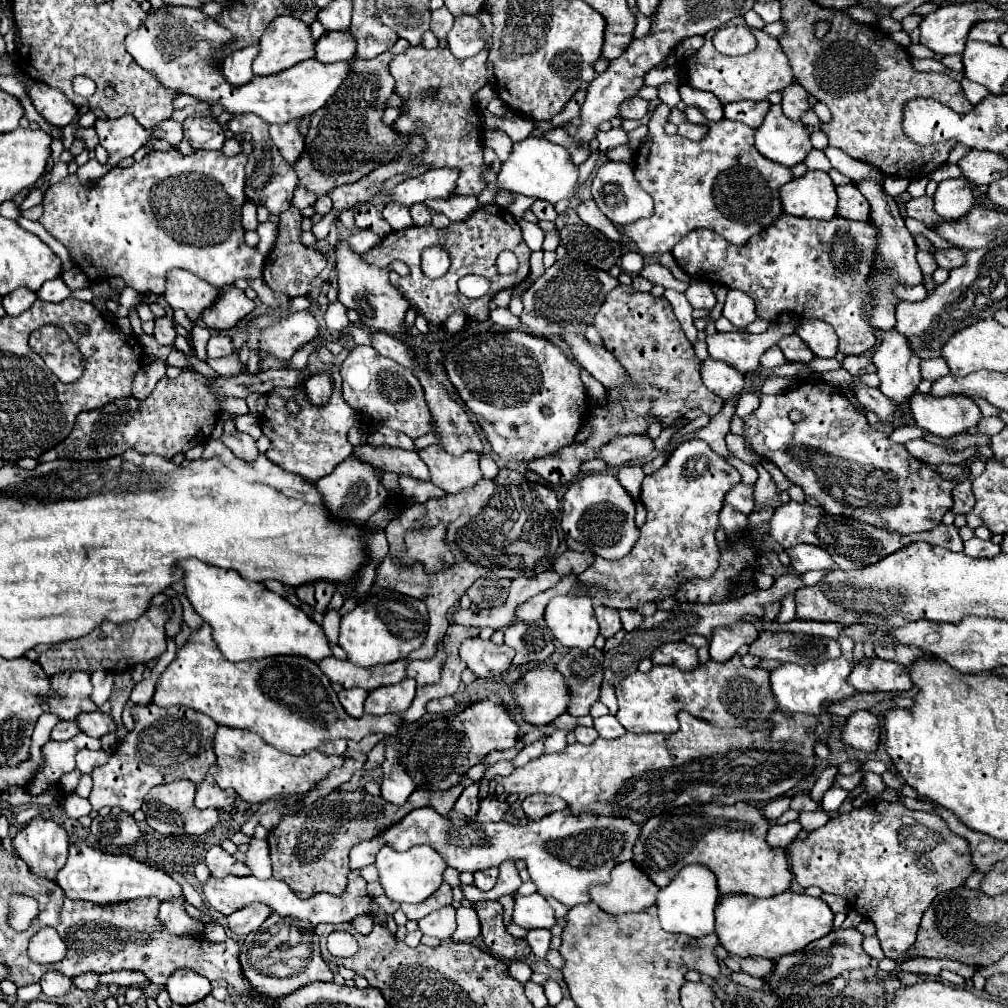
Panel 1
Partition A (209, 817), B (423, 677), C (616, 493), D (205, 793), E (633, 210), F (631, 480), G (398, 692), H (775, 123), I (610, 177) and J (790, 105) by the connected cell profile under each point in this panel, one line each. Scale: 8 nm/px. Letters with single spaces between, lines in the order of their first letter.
A
B
C
D
E I
F
G
H
J

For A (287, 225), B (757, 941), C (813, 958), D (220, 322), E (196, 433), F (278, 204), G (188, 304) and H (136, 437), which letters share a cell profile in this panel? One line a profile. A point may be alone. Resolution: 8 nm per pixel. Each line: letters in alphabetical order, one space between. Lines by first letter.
A
B
C
D
E H
F
G

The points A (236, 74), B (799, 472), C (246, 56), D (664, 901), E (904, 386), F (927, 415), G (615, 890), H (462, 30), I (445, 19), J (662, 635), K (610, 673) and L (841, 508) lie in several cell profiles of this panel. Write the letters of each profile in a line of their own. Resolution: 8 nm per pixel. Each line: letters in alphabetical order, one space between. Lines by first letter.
A C
B L
D
E
F
G
H
I
J K

